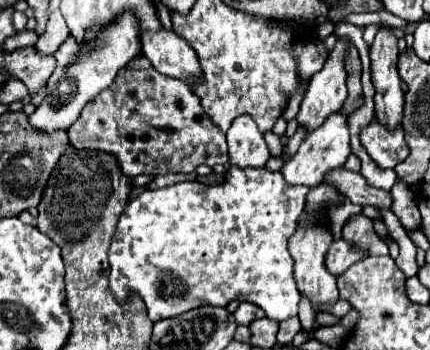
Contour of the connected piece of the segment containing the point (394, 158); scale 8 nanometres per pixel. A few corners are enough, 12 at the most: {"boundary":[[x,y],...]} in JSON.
{"boundary":[[375,120],[361,142],[381,168],[409,154],[403,128],[387,132]]}

